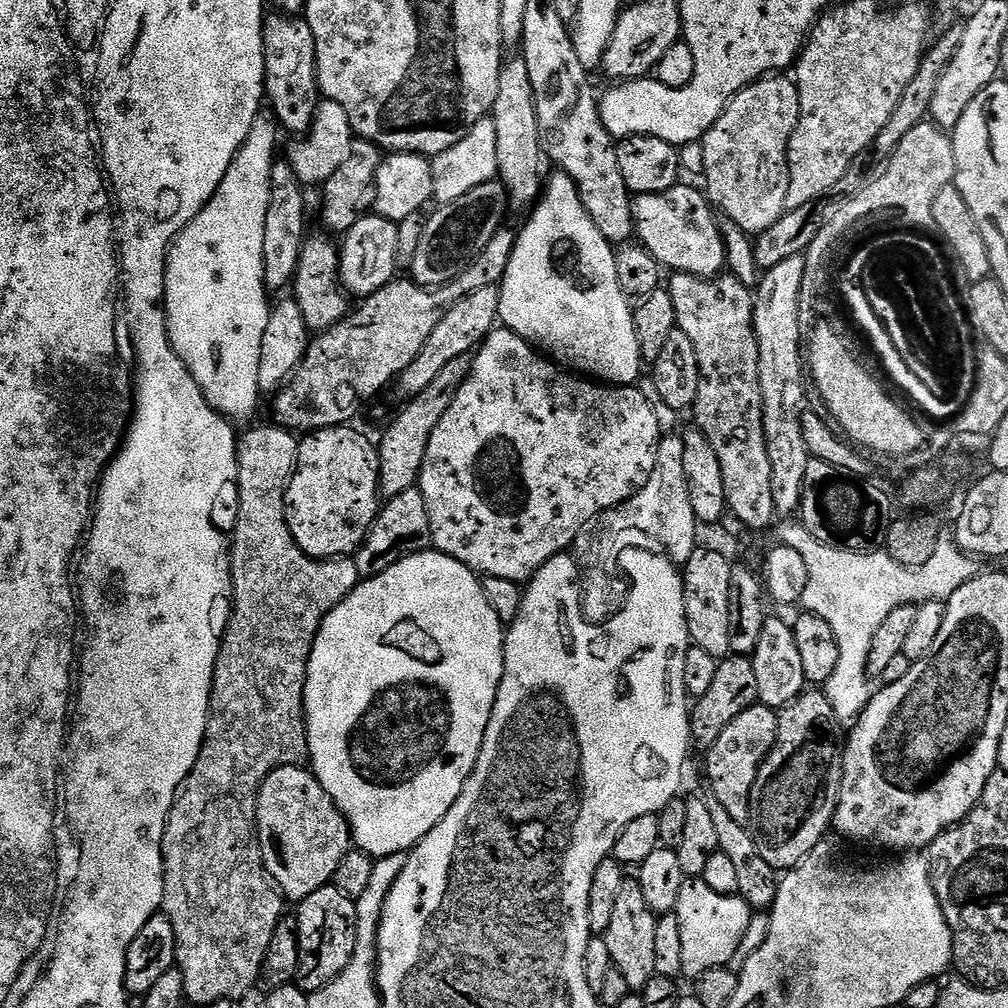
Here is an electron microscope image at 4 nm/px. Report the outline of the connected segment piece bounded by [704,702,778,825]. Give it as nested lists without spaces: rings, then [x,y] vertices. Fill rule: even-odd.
[[[758,702],[742,710],[742,714],[738,714],[738,718],[734,718],[734,722],[730,722],[726,730],[722,730],[718,742],[714,742],[714,746],[706,749],[708,761],[705,762],[704,768],[708,771],[708,784],[712,787],[710,795],[718,798],[718,802],[722,802],[722,807],[734,817],[734,822],[748,824],[750,796],[754,790],[754,782],[758,778],[762,762],[776,744],[777,734],[777,709],[768,708]]]

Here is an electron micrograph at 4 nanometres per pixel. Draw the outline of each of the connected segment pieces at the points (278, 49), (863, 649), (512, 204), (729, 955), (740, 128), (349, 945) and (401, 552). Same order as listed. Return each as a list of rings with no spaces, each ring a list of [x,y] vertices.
[[[272,14],[264,21],[264,94],[270,111],[276,115],[285,133],[307,134],[316,121],[316,105],[320,103],[320,87],[316,81],[316,47],[308,21],[296,14]]]
[[[803,523],[781,524],[784,525],[780,528],[779,543],[790,546],[790,550],[798,550],[798,554],[802,554],[802,560],[806,562],[808,577],[802,601],[803,611],[813,612],[818,618],[825,620],[830,625],[830,630],[834,630],[834,638],[838,638],[838,667],[834,670],[834,674],[830,674],[828,683],[823,685],[822,691],[828,697],[837,721],[854,722],[864,713],[864,708],[874,695],[874,688],[870,686],[872,684],[867,672],[867,659],[870,658],[871,643],[878,628],[899,607],[919,606],[927,600],[948,601],[954,594],[954,590],[958,590],[978,575],[977,561],[967,552],[961,552],[955,539],[941,538],[938,546],[934,546],[934,554],[930,554],[930,562],[926,562],[921,568],[907,568],[894,562],[894,558],[888,555],[887,551],[851,552],[841,548],[831,548],[818,542],[818,538],[814,538],[814,534],[810,534],[810,530],[805,528]]]
[[[523,58],[505,59],[504,67],[498,78],[498,98],[494,98],[490,118],[494,122],[494,130],[498,130],[498,179],[508,191],[508,207],[513,213],[535,205],[542,195],[542,176],[540,180],[540,139],[538,138],[538,114],[534,106],[534,86],[530,86],[530,74],[526,70]]]
[[[688,878],[684,881],[682,891],[678,893],[674,914],[678,918],[678,926],[682,926],[682,973],[685,977],[695,978],[706,974],[706,970],[731,965],[734,954],[738,950],[738,942],[742,942],[750,926],[754,909],[739,894],[735,896],[717,894],[715,890],[710,890],[710,886],[706,886],[703,878]]]
[[[769,74],[763,76],[760,80],[754,81],[750,86],[746,86],[738,94],[734,94],[734,98],[724,108],[724,113],[718,118],[718,122],[714,122],[711,130],[704,135],[702,141],[704,145],[704,153],[706,154],[706,170],[703,179],[708,180],[708,188],[706,187],[706,195],[715,211],[721,217],[730,222],[734,222],[738,226],[742,226],[742,230],[749,234],[759,234],[770,230],[770,226],[774,226],[774,222],[778,222],[778,218],[782,218],[786,211],[786,189],[790,187],[790,166],[788,165],[788,147],[790,146],[790,138],[794,134],[794,130],[798,126],[798,118],[800,117],[800,103],[798,102],[798,90],[796,89],[795,79],[788,74]]]
[[[335,883],[327,884],[324,888],[314,890],[302,901],[299,901],[298,910],[294,915],[298,922],[298,974],[294,981],[296,987],[309,994],[322,990],[354,958],[356,945],[356,901],[351,896],[342,894]]]
[[[419,487],[411,488],[403,494],[383,501],[374,526],[364,539],[364,545],[356,551],[356,569],[362,578],[377,576],[390,570],[390,566],[394,566],[402,558],[429,551],[431,548],[432,531],[430,514],[426,510],[426,498],[422,498]]]

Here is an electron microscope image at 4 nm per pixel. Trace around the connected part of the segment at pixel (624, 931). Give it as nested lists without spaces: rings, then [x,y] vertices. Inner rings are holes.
[[[625,879],[621,893],[618,894],[617,903],[614,906],[614,915],[610,922],[610,930],[606,930],[603,940],[607,948],[610,949],[612,967],[617,968],[622,973],[622,978],[626,978],[626,986],[633,993],[643,993],[644,987],[650,978],[656,975],[654,962],[658,959],[656,947],[656,921],[657,913],[646,906],[646,897],[642,894],[642,886],[639,879]]]

